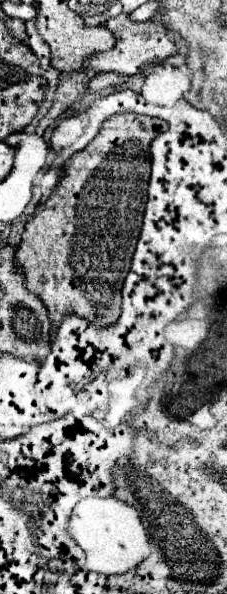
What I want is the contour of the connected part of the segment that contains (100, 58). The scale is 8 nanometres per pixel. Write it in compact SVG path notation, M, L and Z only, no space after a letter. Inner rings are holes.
M117 16L117 18L109 20L107 28L117 38L115 48L109 50L109 52L99 52L95 56L89 56L85 60L85 68L83 70L113 72L113 74L121 74L121 76L133 76L139 70L143 70L147 64L161 64L163 60L167 60L169 56L173 56L177 52L177 46L167 38L167 32L159 22L147 20L147 22L141 22L141 24L135 24L135 22L129 20L129 16Z

